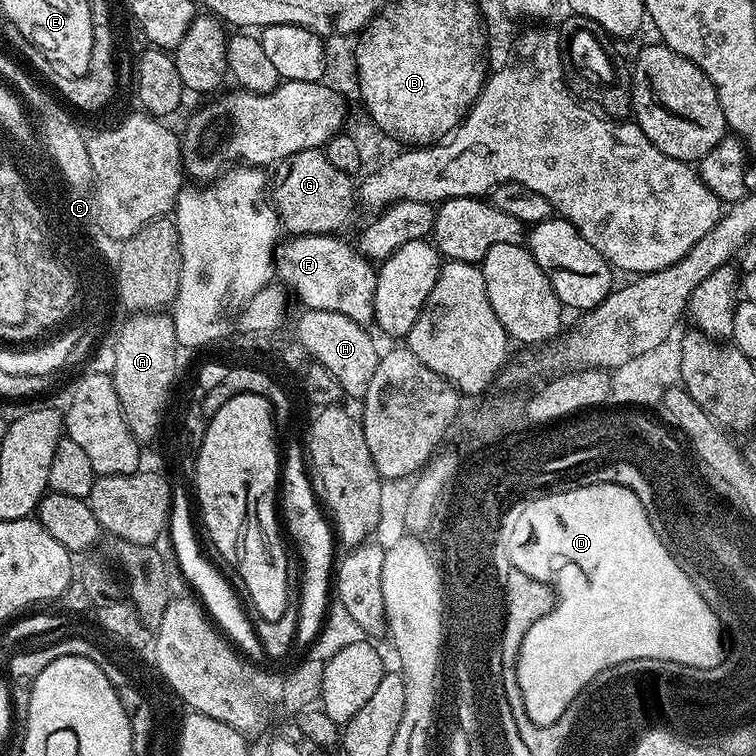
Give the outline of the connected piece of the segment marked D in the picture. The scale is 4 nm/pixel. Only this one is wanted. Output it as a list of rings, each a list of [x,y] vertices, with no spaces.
[[[595,484],[540,494],[536,502],[515,508],[504,529],[509,539],[508,553],[521,565],[522,574],[549,580],[555,593],[551,610],[526,631],[516,659],[518,686],[529,725],[541,729],[562,718],[566,706],[594,674],[618,663],[646,656],[672,656],[672,660],[686,666],[716,664],[720,660],[720,640],[716,640],[716,620],[712,620],[715,607],[700,592],[692,592],[692,584],[684,580],[680,568],[664,556],[659,542],[652,540],[648,520],[644,520],[640,504],[632,500],[629,488]]]

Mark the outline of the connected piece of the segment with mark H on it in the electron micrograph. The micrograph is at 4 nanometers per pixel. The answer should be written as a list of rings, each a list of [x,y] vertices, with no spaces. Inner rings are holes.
[[[309,308],[301,313],[300,321],[296,324],[295,339],[315,363],[326,366],[326,370],[338,378],[345,397],[363,398],[366,390],[370,390],[374,370],[378,370],[382,355],[381,349],[376,349],[376,344],[368,333],[369,329],[346,318],[346,314],[334,314],[330,310]]]

